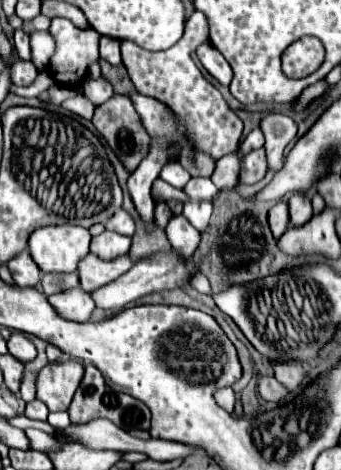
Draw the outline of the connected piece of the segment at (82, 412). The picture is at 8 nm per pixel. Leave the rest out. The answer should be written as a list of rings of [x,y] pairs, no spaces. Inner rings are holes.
[[[85,365],[85,375],[81,379],[81,385],[71,401],[71,407],[69,407],[69,415],[71,415],[71,423],[73,425],[85,425],[93,419],[109,419],[111,423],[123,427],[123,429],[149,429],[149,419],[151,419],[151,413],[147,409],[147,405],[143,405],[141,401],[125,395],[125,393],[117,393],[113,391],[103,375],[99,373],[99,369],[95,369],[93,365]]]

